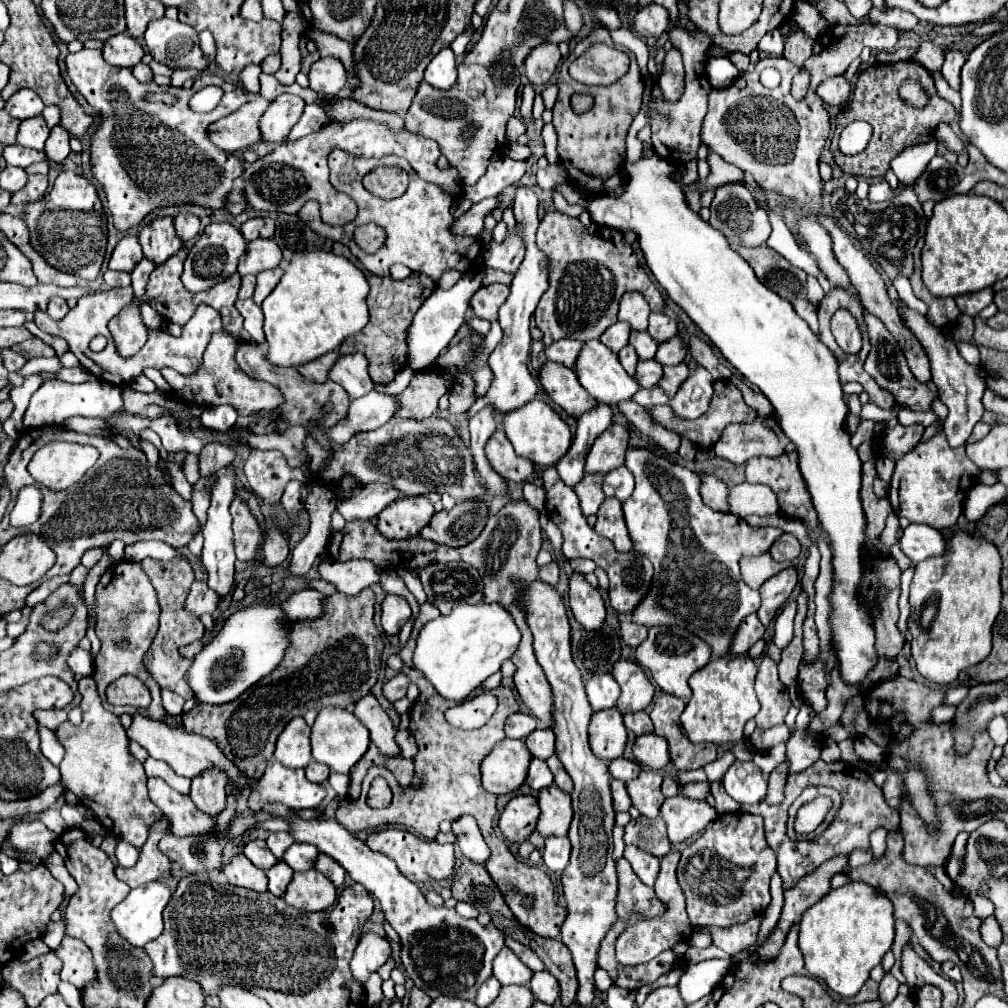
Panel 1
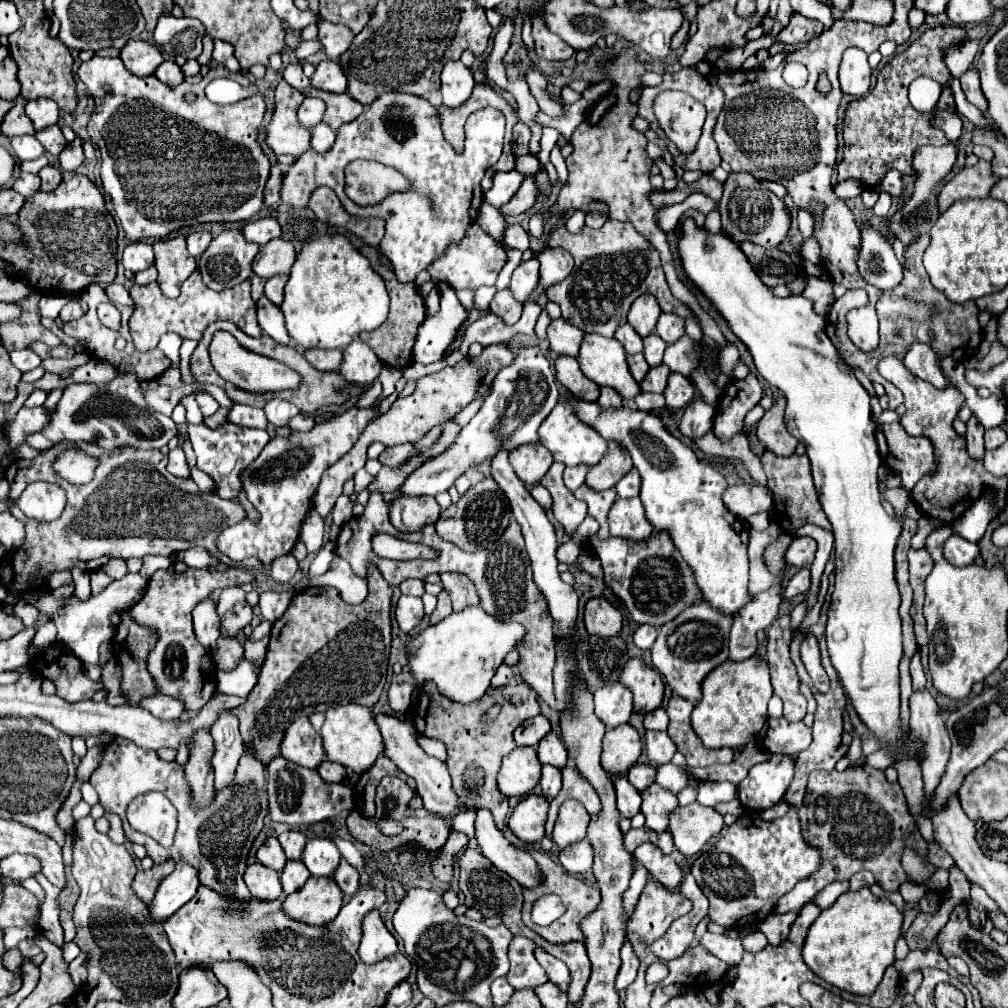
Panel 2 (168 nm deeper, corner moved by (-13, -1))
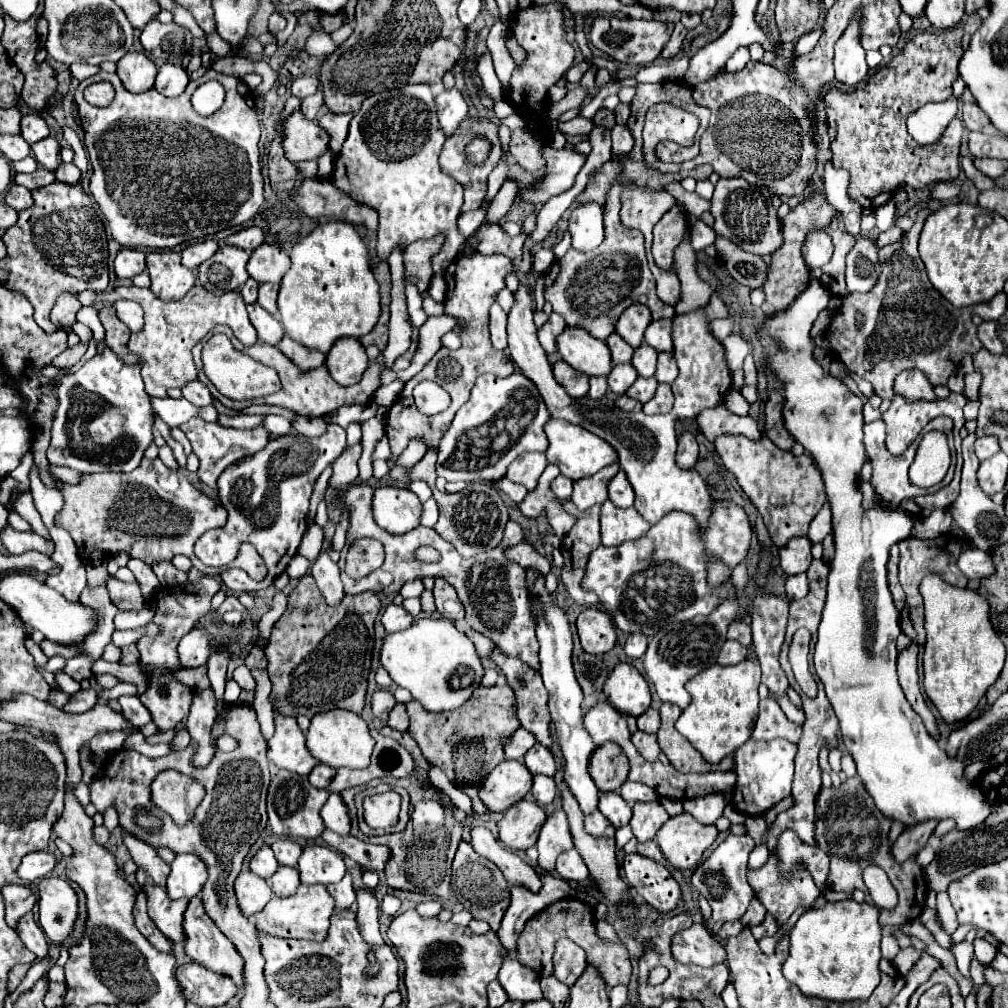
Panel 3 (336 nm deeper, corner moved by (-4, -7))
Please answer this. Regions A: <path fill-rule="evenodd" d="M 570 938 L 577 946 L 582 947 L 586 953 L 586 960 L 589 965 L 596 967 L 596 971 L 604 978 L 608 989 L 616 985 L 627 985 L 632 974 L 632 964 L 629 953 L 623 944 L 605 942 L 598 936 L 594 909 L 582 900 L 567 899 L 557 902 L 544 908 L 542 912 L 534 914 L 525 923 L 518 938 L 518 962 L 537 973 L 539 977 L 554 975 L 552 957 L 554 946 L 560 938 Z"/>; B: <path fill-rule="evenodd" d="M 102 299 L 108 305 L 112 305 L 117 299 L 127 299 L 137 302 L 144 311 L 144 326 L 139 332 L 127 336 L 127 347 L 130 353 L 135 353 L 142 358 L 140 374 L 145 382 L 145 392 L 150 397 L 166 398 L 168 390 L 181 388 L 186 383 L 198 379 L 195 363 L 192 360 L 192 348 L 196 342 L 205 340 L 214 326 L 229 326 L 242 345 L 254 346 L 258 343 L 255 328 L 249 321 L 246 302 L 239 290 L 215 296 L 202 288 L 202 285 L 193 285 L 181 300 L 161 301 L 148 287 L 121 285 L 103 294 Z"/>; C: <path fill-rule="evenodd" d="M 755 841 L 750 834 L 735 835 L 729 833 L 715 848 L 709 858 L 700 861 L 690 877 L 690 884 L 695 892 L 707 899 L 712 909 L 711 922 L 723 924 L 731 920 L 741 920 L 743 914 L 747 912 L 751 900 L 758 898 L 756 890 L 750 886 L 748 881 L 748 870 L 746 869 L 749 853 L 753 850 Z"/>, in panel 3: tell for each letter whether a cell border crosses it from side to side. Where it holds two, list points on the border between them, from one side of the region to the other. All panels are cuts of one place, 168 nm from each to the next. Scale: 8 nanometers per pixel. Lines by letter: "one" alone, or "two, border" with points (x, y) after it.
A: one
B: one
C: one

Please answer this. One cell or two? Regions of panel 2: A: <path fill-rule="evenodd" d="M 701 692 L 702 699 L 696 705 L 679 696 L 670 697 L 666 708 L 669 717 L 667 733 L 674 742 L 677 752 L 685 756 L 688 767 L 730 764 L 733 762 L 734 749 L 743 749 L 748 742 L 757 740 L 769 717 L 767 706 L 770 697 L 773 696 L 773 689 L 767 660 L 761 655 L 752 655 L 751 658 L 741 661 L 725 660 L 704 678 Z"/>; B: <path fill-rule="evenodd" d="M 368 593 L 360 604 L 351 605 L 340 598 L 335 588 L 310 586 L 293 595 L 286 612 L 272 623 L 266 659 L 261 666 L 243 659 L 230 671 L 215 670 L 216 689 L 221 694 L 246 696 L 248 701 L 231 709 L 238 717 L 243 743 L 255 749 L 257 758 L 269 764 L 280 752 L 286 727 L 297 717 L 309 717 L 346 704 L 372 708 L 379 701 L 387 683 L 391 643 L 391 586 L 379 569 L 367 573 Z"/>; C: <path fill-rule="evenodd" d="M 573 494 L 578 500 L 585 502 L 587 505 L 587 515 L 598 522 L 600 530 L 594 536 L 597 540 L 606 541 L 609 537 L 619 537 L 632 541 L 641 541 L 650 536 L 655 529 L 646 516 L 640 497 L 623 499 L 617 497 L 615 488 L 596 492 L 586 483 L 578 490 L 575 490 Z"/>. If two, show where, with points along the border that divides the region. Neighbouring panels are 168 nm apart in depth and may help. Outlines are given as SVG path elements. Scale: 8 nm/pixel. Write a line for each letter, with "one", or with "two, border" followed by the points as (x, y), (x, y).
A: two, border (695, 705), (690, 714), (690, 724), (703, 744), (709, 748), (727, 746), (733, 749)
B: two, border (259, 667), (257, 680), (247, 697)
C: two, border (616, 496), (609, 507), (606, 517), (610, 536)

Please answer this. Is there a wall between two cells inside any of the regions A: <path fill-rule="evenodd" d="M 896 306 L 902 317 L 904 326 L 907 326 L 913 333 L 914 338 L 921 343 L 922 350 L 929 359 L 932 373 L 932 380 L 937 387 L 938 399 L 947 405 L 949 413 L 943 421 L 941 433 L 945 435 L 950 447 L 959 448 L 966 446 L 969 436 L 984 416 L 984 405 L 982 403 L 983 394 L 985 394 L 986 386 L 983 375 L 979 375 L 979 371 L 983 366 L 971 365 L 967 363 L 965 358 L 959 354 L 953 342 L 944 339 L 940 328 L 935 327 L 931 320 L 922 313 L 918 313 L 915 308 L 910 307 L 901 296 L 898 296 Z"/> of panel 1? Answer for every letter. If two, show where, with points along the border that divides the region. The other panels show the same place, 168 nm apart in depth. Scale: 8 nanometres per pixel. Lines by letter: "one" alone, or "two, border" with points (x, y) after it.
A: one

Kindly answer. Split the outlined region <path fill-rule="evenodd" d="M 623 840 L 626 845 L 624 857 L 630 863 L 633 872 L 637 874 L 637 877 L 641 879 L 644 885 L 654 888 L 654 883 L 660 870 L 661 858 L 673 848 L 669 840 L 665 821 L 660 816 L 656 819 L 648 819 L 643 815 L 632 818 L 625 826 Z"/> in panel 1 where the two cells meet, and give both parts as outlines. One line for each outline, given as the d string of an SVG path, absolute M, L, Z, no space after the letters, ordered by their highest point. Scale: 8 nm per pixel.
M640 815L630 819L625 826L623 840L626 846L633 845L658 858L663 858L673 848L665 821L660 816L648 819Z
M633 845L624 848L624 857L643 884L654 888L660 870L661 858L649 855L649 853L641 851Z

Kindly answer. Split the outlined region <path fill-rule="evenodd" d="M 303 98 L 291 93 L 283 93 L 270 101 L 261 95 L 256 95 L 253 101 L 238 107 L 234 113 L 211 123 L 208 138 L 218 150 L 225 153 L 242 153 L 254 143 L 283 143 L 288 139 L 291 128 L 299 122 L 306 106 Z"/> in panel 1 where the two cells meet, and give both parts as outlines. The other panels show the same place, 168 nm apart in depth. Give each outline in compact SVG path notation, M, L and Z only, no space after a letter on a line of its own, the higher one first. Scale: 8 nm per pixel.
M283 93L272 100L258 120L258 132L265 143L283 143L291 128L299 122L306 106L303 98Z
M256 95L253 101L238 107L234 113L211 123L208 138L218 150L225 153L242 153L254 143L260 143L258 120L265 113L270 100Z

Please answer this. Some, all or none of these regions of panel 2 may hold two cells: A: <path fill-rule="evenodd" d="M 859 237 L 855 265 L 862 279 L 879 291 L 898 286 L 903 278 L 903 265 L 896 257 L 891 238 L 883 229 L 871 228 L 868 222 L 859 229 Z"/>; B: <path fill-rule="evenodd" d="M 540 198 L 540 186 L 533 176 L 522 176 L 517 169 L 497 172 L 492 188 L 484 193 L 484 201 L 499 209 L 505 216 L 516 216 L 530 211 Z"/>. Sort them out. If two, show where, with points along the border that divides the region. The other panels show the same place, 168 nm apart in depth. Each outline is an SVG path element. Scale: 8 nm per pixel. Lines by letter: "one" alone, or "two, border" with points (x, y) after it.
A: one
B: two, border (525, 177), (511, 198), (499, 209)

